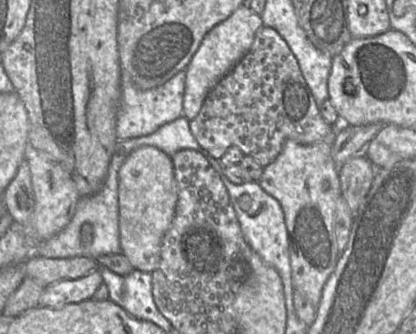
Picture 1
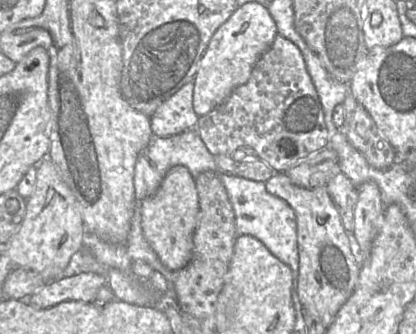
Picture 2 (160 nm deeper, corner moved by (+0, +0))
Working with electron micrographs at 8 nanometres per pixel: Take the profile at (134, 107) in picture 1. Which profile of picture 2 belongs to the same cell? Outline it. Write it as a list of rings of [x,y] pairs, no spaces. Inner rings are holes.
[[[195,76],[164,101],[150,116],[154,137],[167,137],[195,128],[199,116],[193,109]]]

